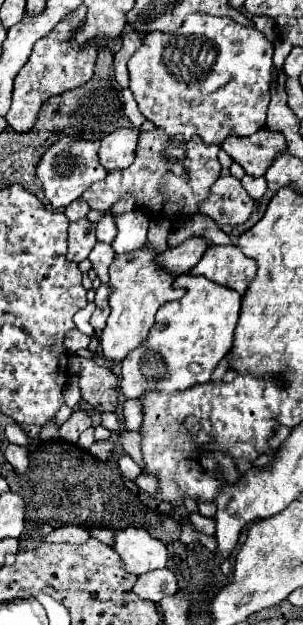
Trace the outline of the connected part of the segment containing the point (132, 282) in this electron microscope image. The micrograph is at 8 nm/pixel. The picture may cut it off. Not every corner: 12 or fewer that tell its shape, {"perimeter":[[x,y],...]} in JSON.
{"perimeter":[[146,247],[110,265],[102,355],[120,365],[184,291]]}

